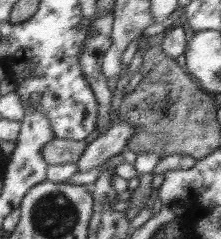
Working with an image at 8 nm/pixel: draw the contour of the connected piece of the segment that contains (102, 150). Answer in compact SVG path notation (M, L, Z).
M120 119L113 122L105 135L89 139L86 150L76 162L78 171L89 171L114 155L120 154L121 151L127 149L131 136L133 136L133 127L129 123L125 123Z

